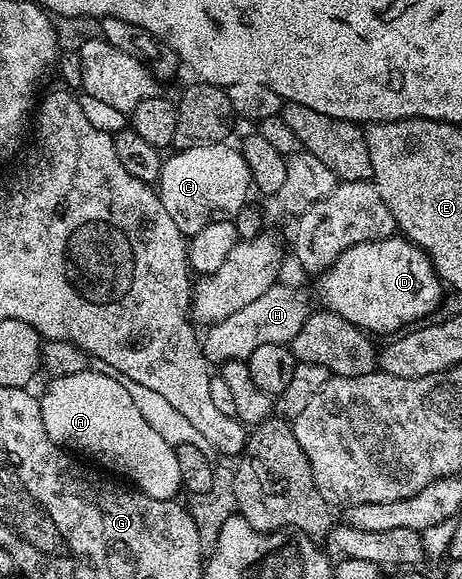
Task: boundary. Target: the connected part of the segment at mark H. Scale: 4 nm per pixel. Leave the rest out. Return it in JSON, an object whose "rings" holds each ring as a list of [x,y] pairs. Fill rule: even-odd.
{"rings":[[[283,282],[276,283],[275,287],[265,290],[261,298],[256,298],[254,302],[249,302],[242,310],[237,310],[237,314],[229,314],[221,322],[210,325],[206,329],[207,337],[202,337],[201,343],[203,353],[208,361],[222,366],[227,360],[248,360],[257,350],[257,346],[266,344],[286,344],[290,345],[293,338],[305,326],[309,315],[307,304],[291,288],[286,288]]]}

